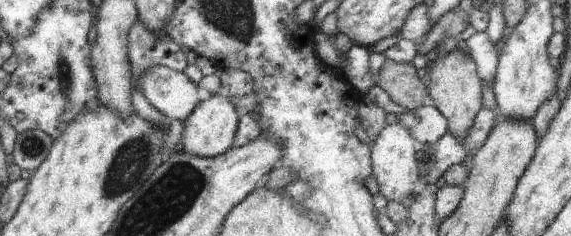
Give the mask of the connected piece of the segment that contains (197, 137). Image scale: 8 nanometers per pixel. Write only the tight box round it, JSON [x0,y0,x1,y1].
[179,92,239,158]

